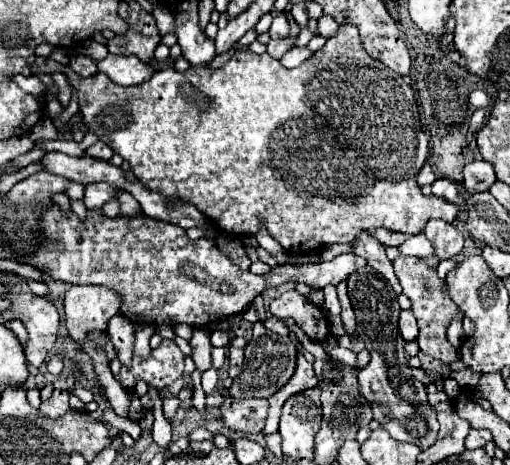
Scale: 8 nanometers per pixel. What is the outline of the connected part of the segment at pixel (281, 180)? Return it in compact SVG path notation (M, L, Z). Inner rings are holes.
M341 24L337 34L331 36L321 50L311 54L301 66L297 68L285 68L279 60L271 58L269 54L251 54L249 50L237 50L235 56L219 70L211 70L209 66L193 66L187 72L177 72L175 68L165 68L159 70L151 76L151 80L137 84L137 86L119 86L113 84L105 74L93 74L89 78L77 76L71 66L63 66L51 58L37 58L33 66L33 74L37 72L47 72L51 74L53 70L63 72L69 82L77 88L79 94L79 110L83 114L83 122L87 124L89 130L99 134L99 140L103 140L107 146L113 148L115 154L119 154L123 160L131 164L131 170L139 178L143 186L147 186L153 192L159 192L163 196L169 196L171 200L181 200L193 204L199 212L203 212L213 226L229 236L249 236L257 234L261 226L267 228L267 232L287 250L293 254L307 254L307 250L317 250L321 246L329 244L349 244L361 230L371 230L371 228L387 228L393 232L401 234L419 234L425 226L425 220L429 218L441 218L445 222L453 222L457 216L457 206L447 206L445 200L427 200L417 184L417 174L421 166L427 160L429 154L429 142L425 132L421 130L419 124L419 108L415 102L415 90L411 84L407 84L407 94L405 94L405 80L397 72L389 72L385 64L379 60L373 60L361 46L359 32L355 24ZM275 134L275 160L271 154L271 138Z

